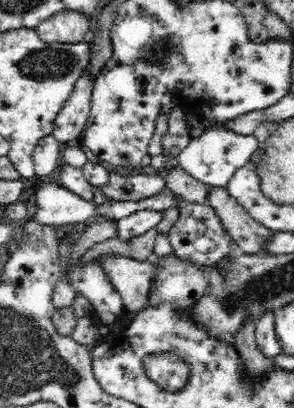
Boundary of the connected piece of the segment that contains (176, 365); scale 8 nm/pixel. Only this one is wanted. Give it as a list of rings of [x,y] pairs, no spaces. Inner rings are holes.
[[[172,352],[146,357],[143,365],[146,375],[166,391],[177,392],[188,385],[190,362]]]

